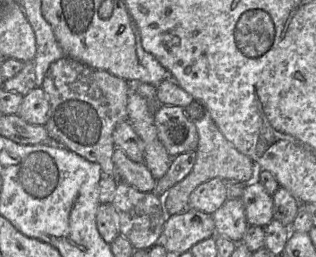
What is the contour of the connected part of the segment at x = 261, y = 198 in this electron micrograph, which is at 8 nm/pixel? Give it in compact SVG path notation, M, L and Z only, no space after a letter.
M261 183L248 184L240 198L249 225L267 226L273 218L273 197Z

